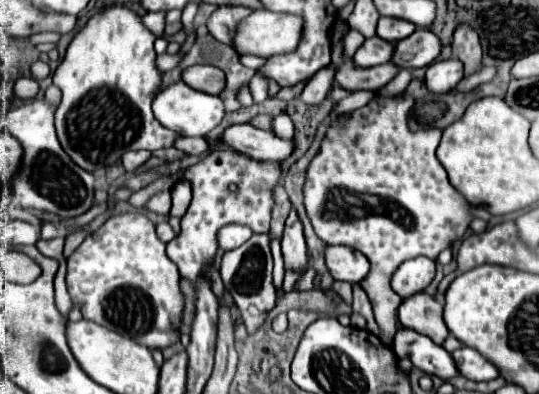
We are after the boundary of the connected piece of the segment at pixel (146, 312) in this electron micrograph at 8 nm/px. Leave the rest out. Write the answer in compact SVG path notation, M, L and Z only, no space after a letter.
M128 212L112 216L94 234L86 236L68 258L66 284L72 302L80 304L86 320L118 332L148 350L164 350L178 342L178 326L184 314L180 274L176 264L166 256L166 244L158 240L156 226L144 214Z

